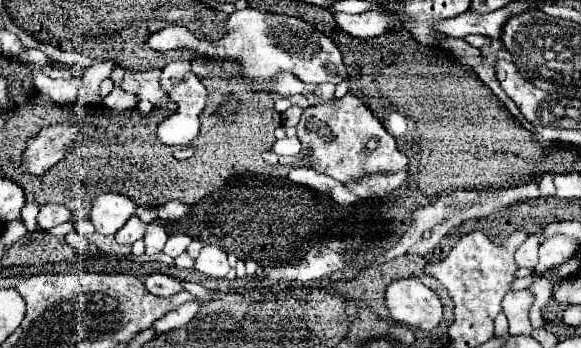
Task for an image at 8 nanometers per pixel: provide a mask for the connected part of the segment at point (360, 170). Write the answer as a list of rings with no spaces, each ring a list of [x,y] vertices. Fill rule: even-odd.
[[[348,92],[340,100],[330,100],[322,106],[312,106],[302,114],[302,118],[296,126],[298,138],[302,142],[302,149],[297,156],[279,156],[272,150],[268,150],[262,154],[262,158],[271,165],[291,166],[303,156],[308,156],[310,168],[314,168],[320,174],[328,174],[340,182],[356,180],[356,178],[360,178],[364,174],[372,174],[372,172],[396,172],[396,170],[408,168],[408,158],[398,150],[396,140],[386,132],[384,126],[380,126],[376,122],[378,122],[376,116],[364,106],[364,102],[358,96],[354,96],[352,92]],[[330,110],[332,110],[332,116]],[[314,117],[326,122],[334,136],[328,138],[328,136],[312,134],[306,128],[306,122],[308,122],[308,118]]]

